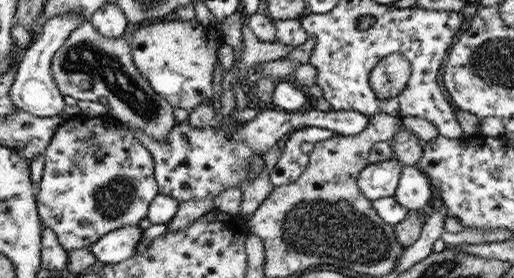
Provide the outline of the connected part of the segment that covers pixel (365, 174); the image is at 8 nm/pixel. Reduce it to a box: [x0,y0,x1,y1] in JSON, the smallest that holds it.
[358,158,403,201]

